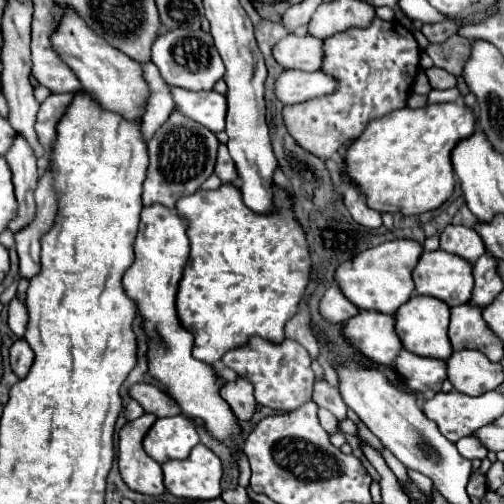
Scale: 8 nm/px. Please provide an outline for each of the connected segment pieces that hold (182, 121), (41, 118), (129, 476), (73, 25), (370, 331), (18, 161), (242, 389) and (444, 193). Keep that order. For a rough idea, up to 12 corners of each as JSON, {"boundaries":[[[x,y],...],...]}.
{"boundaries":[[[173,111],[149,147],[143,205],[173,209],[213,173],[219,141]],[[75,93],[49,95],[35,131],[51,151],[59,117],[65,115]],[[155,415],[119,431],[119,471],[131,491],[161,497],[161,465],[143,451]],[[65,11],[51,43],[83,91],[143,117],[143,67]],[[359,311],[343,337],[373,365],[391,365],[403,349],[395,319]],[[19,135],[5,159],[13,171],[19,213],[9,229],[35,219],[37,159]],[[239,377],[225,383],[221,395],[239,421],[253,419],[253,385]],[[463,103],[373,119],[345,153],[381,213],[453,195],[449,155],[475,133]]]}

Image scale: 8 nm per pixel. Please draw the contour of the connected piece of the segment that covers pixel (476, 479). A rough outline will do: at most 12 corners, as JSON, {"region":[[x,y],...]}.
{"region":[[473,473],[467,493],[483,497],[487,493],[485,477]]}

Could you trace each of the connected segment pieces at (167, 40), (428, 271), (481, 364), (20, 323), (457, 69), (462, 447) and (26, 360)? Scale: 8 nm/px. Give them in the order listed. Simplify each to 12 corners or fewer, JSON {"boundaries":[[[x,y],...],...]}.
{"boundaries":[[[175,29],[153,43],[167,85],[211,89],[225,73],[211,35]],[[423,251],[415,291],[449,307],[471,299],[471,263]],[[453,351],[447,379],[459,393],[501,385],[503,367],[479,351]],[[15,295],[9,303],[9,327],[23,337],[27,311]],[[453,35],[427,55],[451,75],[463,75],[471,39]],[[475,437],[455,443],[465,459],[485,459],[487,449]],[[17,339],[11,345],[11,369],[23,379],[33,365],[33,351]]]}

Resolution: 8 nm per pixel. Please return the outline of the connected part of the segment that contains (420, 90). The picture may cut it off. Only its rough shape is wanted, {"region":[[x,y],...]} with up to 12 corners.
{"region":[[422,69],[412,85],[412,92],[428,95],[432,90]]}

